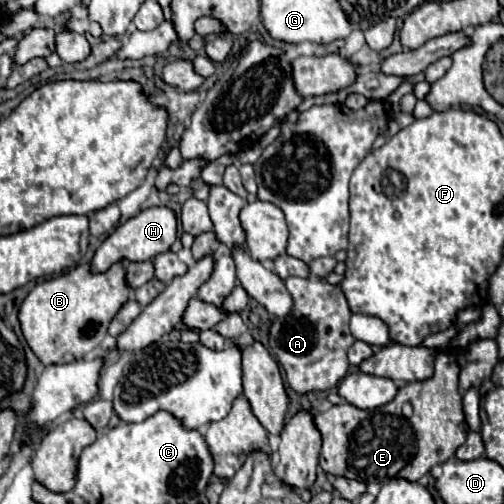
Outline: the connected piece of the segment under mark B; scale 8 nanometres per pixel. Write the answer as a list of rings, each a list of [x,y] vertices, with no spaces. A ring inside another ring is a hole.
[[[121,262],[113,264],[103,274],[91,274],[89,264],[83,264],[67,274],[39,282],[27,294],[19,308],[21,332],[29,348],[45,366],[75,362],[101,344],[111,318],[127,298],[129,288],[125,284],[125,266]]]

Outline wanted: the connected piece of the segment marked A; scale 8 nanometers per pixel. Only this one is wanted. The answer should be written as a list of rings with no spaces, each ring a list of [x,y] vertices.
[[[287,278],[287,292],[293,298],[293,308],[283,318],[271,318],[269,346],[285,370],[285,378],[297,394],[329,390],[349,370],[347,350],[355,342],[349,330],[351,310],[339,286],[313,278]]]

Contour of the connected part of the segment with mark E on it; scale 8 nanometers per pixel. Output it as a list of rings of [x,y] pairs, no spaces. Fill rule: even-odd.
[[[487,304],[483,308],[481,320],[467,324],[447,344],[447,350],[435,352],[435,372],[431,378],[405,384],[399,388],[397,396],[381,408],[359,410],[351,404],[339,404],[315,414],[313,422],[323,436],[319,466],[333,476],[345,476],[365,484],[385,484],[391,478],[405,478],[409,482],[415,482],[425,476],[435,464],[447,462],[467,438],[467,424],[459,396],[461,366],[457,362],[457,354],[467,350],[467,346],[479,338],[497,338],[501,322],[503,320],[497,308],[493,304]],[[405,402],[413,404],[411,424],[401,414],[401,406]]]

